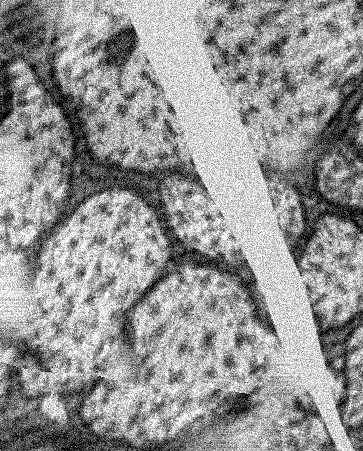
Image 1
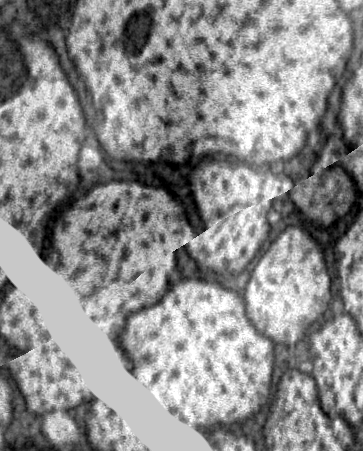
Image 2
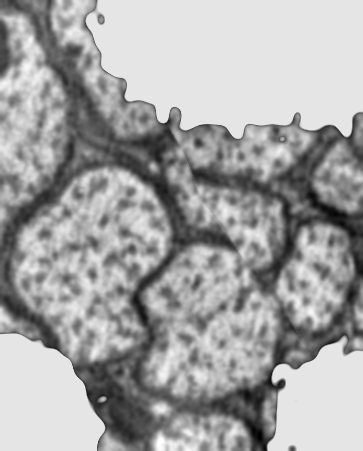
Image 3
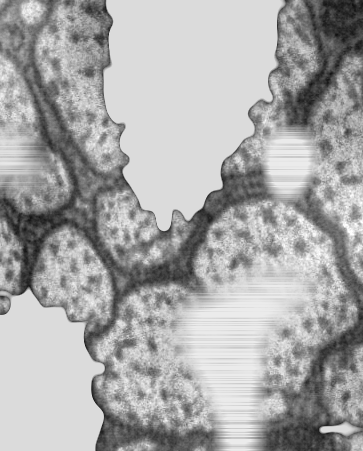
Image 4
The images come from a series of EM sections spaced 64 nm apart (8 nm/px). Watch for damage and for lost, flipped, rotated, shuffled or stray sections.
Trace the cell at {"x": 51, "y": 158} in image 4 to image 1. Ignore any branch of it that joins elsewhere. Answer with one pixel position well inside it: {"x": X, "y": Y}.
{"x": 344, "y": 180}

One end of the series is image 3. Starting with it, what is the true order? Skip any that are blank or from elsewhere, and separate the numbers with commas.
3, 1, 4, 2

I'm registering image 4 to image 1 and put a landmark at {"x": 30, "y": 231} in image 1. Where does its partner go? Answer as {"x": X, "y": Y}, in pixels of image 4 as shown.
{"x": 344, "y": 221}

